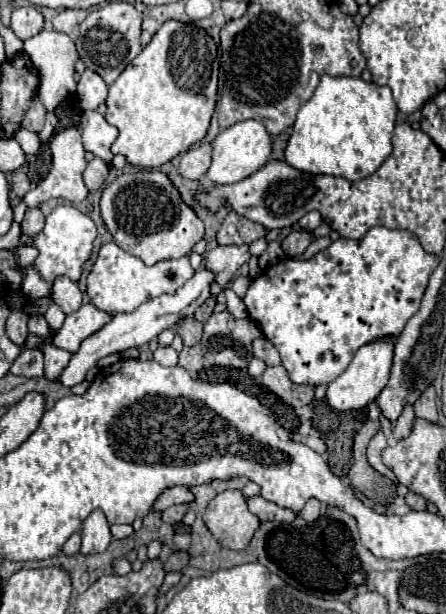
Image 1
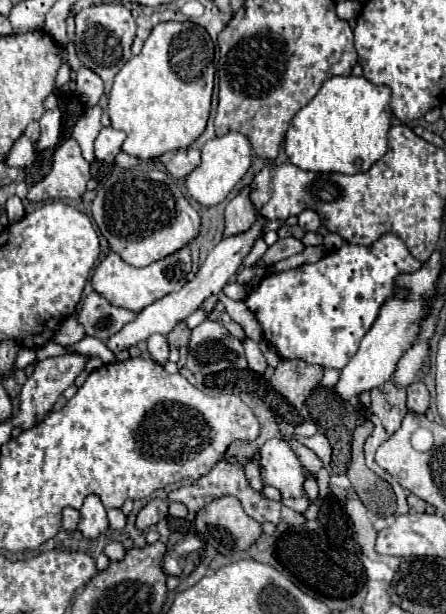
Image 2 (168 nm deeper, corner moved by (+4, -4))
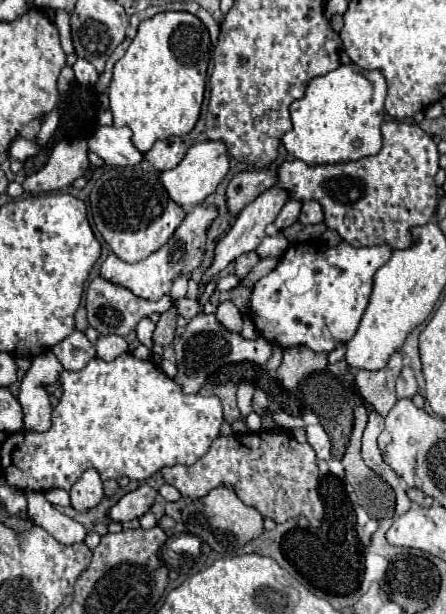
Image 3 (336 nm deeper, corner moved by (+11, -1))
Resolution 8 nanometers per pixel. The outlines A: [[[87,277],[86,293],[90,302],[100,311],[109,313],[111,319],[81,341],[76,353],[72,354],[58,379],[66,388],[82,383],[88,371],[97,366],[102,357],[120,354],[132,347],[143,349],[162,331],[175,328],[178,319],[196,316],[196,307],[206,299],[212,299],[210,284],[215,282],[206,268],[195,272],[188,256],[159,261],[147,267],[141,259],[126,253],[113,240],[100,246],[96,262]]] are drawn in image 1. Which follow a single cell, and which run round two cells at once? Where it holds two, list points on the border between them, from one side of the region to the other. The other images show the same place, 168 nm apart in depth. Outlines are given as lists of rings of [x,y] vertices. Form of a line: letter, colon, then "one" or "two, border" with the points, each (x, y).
A: two, border (195, 272), (174, 293), (160, 294), (145, 300), (134, 310), (116, 312), (110, 315)

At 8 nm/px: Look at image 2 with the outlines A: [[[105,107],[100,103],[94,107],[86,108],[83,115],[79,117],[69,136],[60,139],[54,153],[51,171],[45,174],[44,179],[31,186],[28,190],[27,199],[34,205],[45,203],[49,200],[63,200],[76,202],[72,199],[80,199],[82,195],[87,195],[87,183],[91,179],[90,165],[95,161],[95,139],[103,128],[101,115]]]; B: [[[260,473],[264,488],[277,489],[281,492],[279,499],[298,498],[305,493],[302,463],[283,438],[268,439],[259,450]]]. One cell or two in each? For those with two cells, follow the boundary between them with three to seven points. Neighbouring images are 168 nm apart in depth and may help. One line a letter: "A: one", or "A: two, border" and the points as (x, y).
A: two, border (68, 136), (74, 139), (81, 155), (90, 164)
B: one

